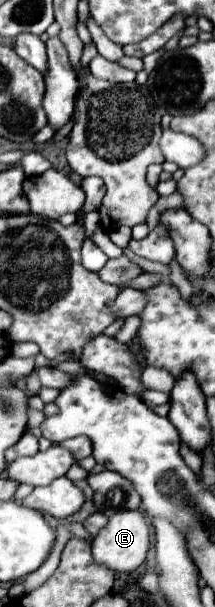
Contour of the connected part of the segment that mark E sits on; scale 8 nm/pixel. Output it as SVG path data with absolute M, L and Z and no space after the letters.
M121 510L109 518L109 524L91 540L91 552L99 566L105 566L113 572L133 572L139 568L149 550L151 528L141 510Z

